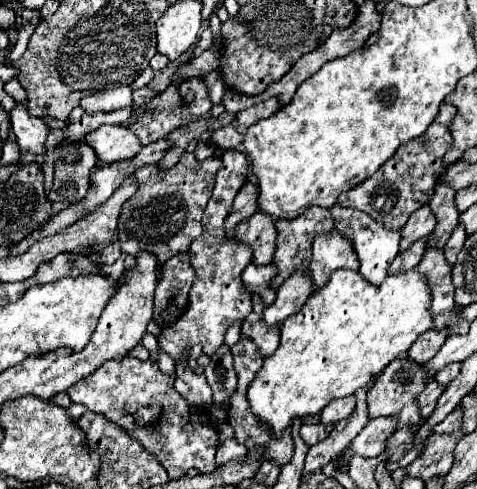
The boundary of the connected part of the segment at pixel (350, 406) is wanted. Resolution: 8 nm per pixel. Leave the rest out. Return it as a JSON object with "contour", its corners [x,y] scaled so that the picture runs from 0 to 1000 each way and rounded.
{"contour":[[[744,808],[702,816],[673,840],[673,865],[681,865],[681,869],[706,865],[706,861],[732,853],[740,845],[740,836],[744,836]]]}

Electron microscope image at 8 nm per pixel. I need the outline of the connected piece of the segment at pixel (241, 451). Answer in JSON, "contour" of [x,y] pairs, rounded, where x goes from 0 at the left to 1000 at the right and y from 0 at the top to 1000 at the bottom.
{"contour":[[[472,898],[455,918],[455,951],[468,951],[468,947],[476,947],[484,939],[509,943],[514,930],[518,930],[518,914],[497,906],[497,898]]]}

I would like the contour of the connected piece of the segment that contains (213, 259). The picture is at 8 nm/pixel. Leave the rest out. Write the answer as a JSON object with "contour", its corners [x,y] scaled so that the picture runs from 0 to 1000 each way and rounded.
{"contour":[[[472,309],[468,313],[468,342],[455,354],[455,374],[447,387],[447,399],[430,423],[426,436],[426,481],[405,489],[396,505],[396,526],[400,542],[409,550],[409,571],[405,587],[396,595],[396,632],[388,644],[367,656],[367,669],[346,669],[338,685],[329,689],[331,706],[346,714],[365,738],[375,738],[379,722],[388,710],[405,710],[413,701],[426,706],[426,718],[434,726],[447,726],[451,714],[468,706],[468,689],[476,669],[493,652],[514,652],[526,640],[526,599],[514,591],[505,575],[509,550],[526,538],[530,517],[526,505],[514,501],[501,489],[480,489],[472,481],[472,448],[484,431],[488,407],[518,370],[522,358],[522,329],[505,309]]]}

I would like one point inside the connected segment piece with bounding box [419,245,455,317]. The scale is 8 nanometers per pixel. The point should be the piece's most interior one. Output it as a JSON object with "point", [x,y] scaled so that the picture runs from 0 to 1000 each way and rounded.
{"point":[910,542]}

